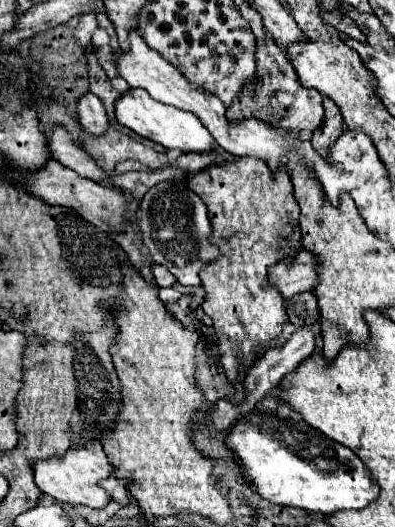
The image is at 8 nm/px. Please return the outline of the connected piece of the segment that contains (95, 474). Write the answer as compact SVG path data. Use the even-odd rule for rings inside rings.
M84 439L84 443L74 443L64 455L34 461L32 471L40 491L54 497L60 503L88 505L88 507L106 507L110 503L110 495L102 487L98 487L100 479L106 479L112 475L112 465L104 455L100 441Z

